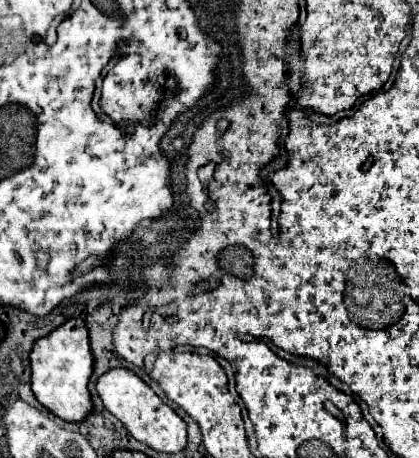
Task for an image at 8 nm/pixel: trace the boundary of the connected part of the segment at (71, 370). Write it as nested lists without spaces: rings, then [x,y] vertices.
[[[68,319],[46,337],[32,345],[32,391],[36,399],[64,421],[82,421],[92,411],[88,379],[92,375],[92,351],[88,345],[88,329],[82,319]]]

